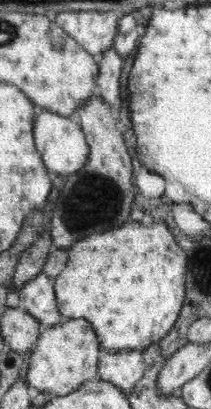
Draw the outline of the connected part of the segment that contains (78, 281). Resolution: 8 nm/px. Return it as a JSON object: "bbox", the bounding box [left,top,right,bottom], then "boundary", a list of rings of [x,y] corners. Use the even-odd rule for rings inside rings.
{"bbox":[54,224,186,353],"boundary":[[[126,224],[118,230],[110,230],[104,234],[93,234],[86,240],[76,242],[74,246],[67,249],[68,263],[64,271],[56,278],[54,278],[54,293],[56,293],[56,301],[58,301],[58,309],[64,319],[79,319],[88,320],[90,326],[94,327],[98,341],[100,341],[100,348],[108,352],[119,353],[120,351],[144,350],[152,342],[158,343],[161,338],[168,334],[170,328],[174,326],[174,322],[180,316],[182,304],[184,304],[186,292],[186,253],[183,248],[180,248],[170,232],[170,228],[166,224],[150,224],[150,226],[142,226],[142,224]]]}

